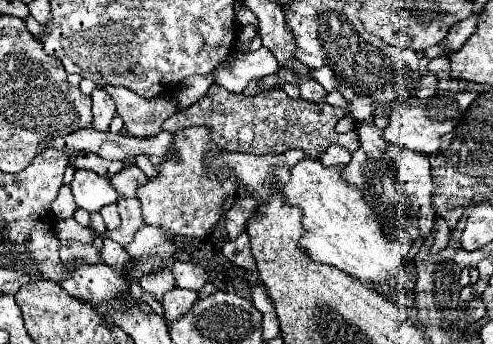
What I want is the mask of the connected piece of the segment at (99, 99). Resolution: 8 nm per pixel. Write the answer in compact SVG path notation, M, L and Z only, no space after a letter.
M95 87L91 93L93 101L93 129L95 131L107 131L109 123L115 115L115 103L109 97L109 93L101 87Z

